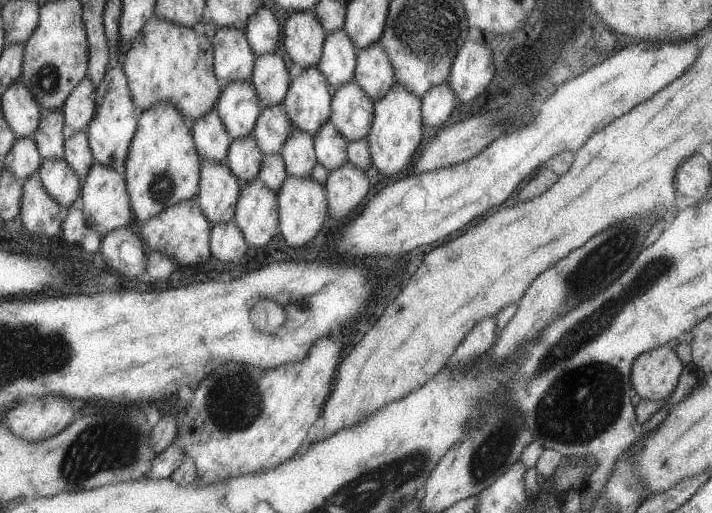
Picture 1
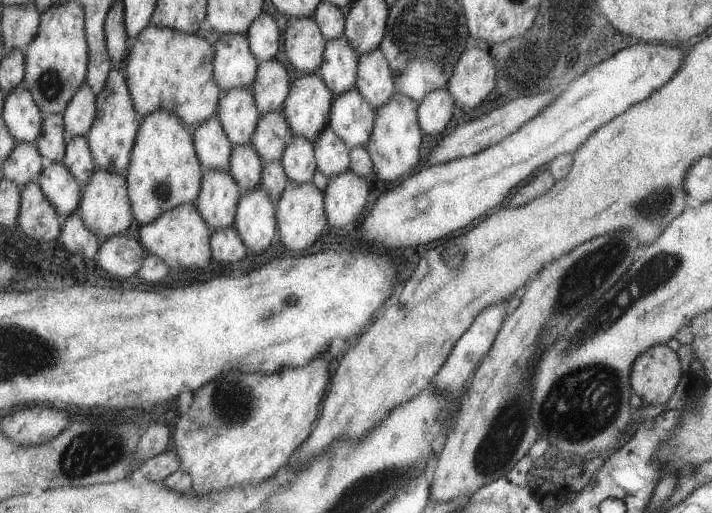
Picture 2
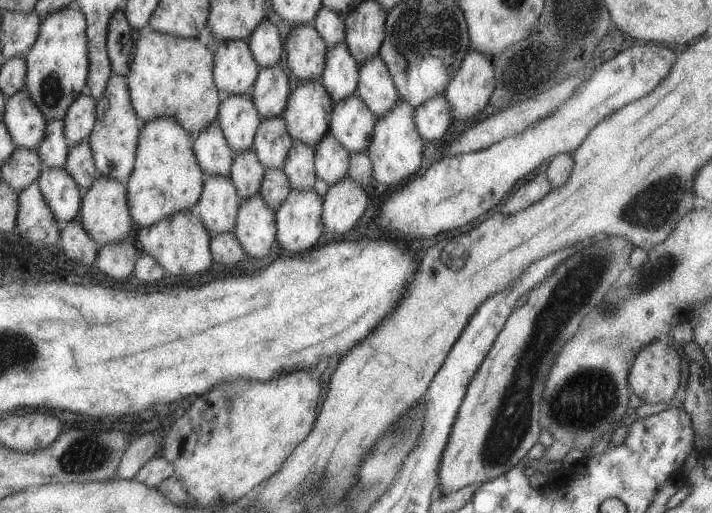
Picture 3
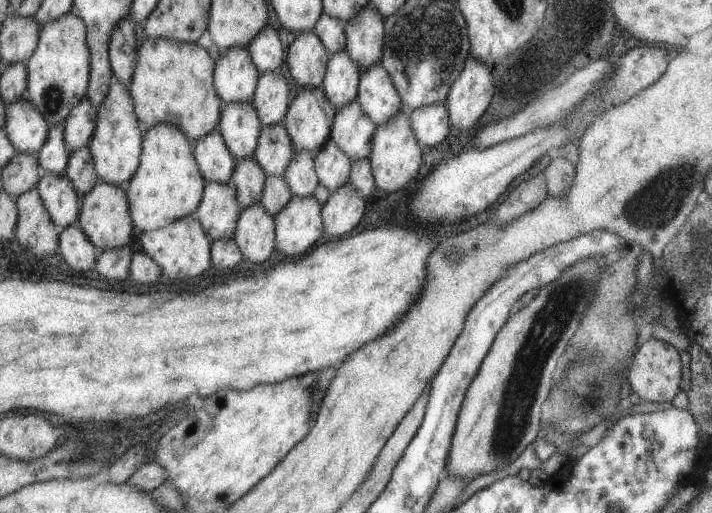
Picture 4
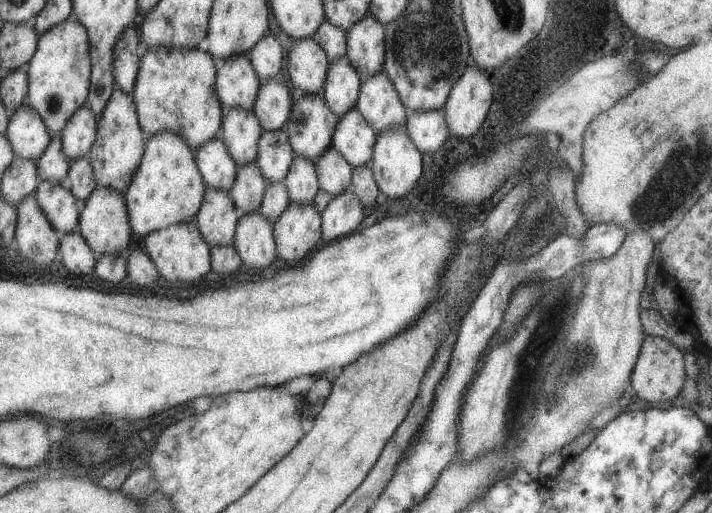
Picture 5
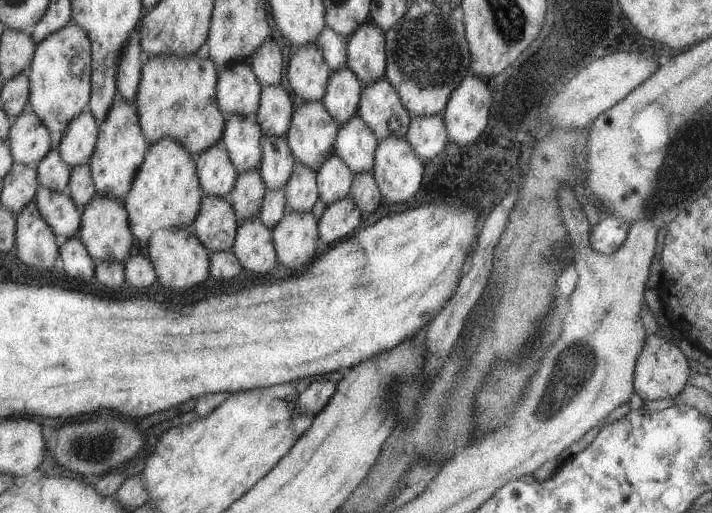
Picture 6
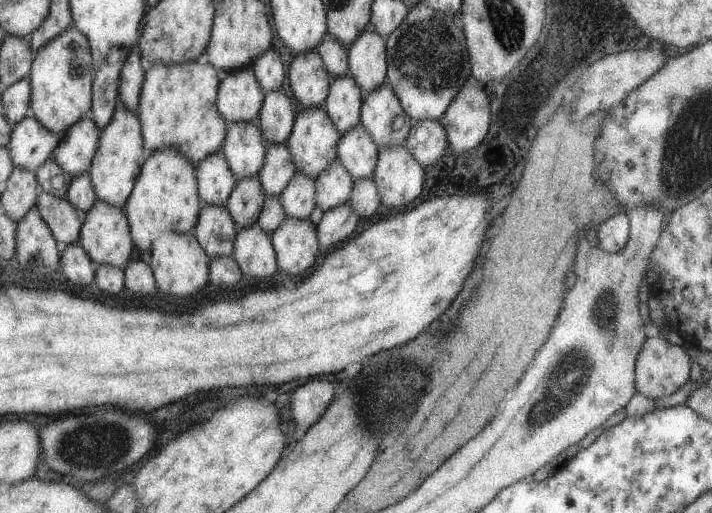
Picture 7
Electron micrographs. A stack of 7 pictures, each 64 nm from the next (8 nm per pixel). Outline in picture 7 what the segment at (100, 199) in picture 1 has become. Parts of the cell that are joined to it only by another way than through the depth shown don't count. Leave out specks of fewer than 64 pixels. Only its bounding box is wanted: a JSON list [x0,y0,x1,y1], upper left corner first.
[78,200,134,271]

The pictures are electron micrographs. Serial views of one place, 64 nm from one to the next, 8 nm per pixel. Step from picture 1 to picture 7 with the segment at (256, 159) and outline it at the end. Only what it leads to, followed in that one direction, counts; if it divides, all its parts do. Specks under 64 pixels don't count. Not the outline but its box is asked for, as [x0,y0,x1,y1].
[224,176,264,228]

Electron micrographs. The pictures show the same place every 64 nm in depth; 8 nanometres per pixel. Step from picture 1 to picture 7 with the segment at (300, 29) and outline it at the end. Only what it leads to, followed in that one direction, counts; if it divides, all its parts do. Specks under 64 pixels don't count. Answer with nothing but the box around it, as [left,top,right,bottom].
[287,50,331,107]

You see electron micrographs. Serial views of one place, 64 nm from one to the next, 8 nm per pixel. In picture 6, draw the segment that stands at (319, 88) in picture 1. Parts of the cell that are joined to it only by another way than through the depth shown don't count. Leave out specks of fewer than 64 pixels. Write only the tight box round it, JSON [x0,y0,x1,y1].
[284,101,338,171]

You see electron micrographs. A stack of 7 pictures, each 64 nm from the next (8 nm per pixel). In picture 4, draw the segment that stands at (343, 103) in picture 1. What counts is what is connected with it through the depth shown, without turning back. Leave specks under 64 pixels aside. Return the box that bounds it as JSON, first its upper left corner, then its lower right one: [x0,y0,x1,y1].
[330,99,375,162]

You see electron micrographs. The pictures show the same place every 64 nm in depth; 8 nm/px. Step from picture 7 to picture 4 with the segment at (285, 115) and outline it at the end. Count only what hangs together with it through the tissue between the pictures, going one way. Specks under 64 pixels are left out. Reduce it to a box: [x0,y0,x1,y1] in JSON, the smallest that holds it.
[251,70,289,125]

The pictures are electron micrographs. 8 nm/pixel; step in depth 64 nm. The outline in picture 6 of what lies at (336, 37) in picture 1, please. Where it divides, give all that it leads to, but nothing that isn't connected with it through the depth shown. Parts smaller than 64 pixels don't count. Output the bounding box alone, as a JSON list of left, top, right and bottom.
[321,64,362,125]

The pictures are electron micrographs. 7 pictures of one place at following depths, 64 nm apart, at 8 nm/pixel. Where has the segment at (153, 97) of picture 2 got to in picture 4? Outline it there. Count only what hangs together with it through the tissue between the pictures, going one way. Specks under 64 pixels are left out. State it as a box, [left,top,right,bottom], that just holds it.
[128,37,223,141]

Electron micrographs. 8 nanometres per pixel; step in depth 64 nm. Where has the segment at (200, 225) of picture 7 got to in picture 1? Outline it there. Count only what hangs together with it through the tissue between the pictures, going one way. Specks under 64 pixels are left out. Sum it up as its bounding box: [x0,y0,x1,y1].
[196,159,240,226]

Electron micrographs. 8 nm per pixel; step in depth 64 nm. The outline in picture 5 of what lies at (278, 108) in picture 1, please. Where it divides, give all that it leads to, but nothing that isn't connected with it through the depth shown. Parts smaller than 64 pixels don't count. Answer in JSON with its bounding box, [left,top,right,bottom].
[254,129,294,182]

